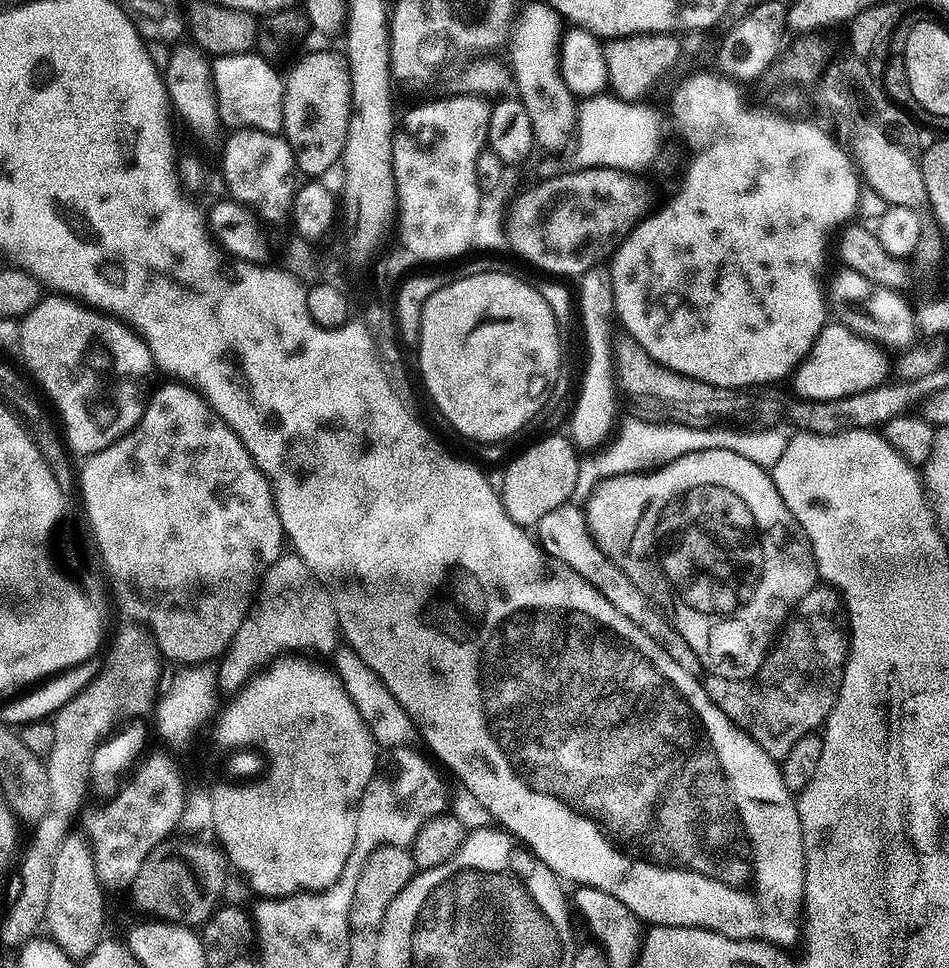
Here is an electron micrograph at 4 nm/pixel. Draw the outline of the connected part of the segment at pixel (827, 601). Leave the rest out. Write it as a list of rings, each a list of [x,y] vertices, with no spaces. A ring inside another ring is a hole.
[[[815,587],[802,598],[798,614],[784,625],[755,676],[747,680],[703,677],[710,702],[777,762],[784,761],[798,742],[819,733],[828,723],[834,702],[838,702],[848,661],[848,636],[842,627],[841,613],[836,613],[841,608],[841,597],[831,587]]]

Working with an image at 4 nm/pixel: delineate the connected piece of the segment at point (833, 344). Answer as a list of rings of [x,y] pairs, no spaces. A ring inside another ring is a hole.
[[[830,322],[818,334],[808,356],[790,377],[790,385],[801,401],[841,400],[850,394],[879,388],[889,379],[888,360],[885,351],[871,340],[858,334],[839,322]]]

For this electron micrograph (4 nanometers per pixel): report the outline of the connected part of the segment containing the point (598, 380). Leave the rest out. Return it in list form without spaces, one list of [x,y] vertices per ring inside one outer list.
[[[597,266],[586,270],[583,276],[579,277],[578,284],[580,284],[580,296],[578,292],[578,316],[580,312],[580,324],[584,327],[584,344],[588,347],[588,365],[584,368],[584,381],[580,384],[580,393],[576,396],[576,405],[572,408],[572,432],[570,431],[570,439],[577,449],[584,450],[584,448],[596,448],[608,435],[612,432],[612,427],[617,427],[616,415],[620,412],[620,404],[616,401],[616,392],[618,396],[618,375],[616,372],[616,362],[614,359],[614,339],[612,340],[612,324],[614,328],[614,317],[616,316],[616,307],[614,306],[614,290],[612,289],[612,270],[608,266]]]

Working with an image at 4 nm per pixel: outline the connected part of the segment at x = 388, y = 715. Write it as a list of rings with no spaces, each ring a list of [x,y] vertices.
[[[337,647],[334,653],[335,660],[336,676],[344,683],[346,694],[350,694],[354,706],[358,706],[358,714],[362,714],[362,718],[370,722],[372,736],[376,739],[377,745],[384,750],[415,745],[418,740],[416,724],[410,718],[407,710],[398,702],[398,698],[394,698],[394,694],[390,694],[386,682],[382,682],[382,678],[378,674],[374,674],[374,670],[370,670],[370,666],[366,666],[366,662],[362,662],[362,658],[358,658],[358,654],[353,648]]]

